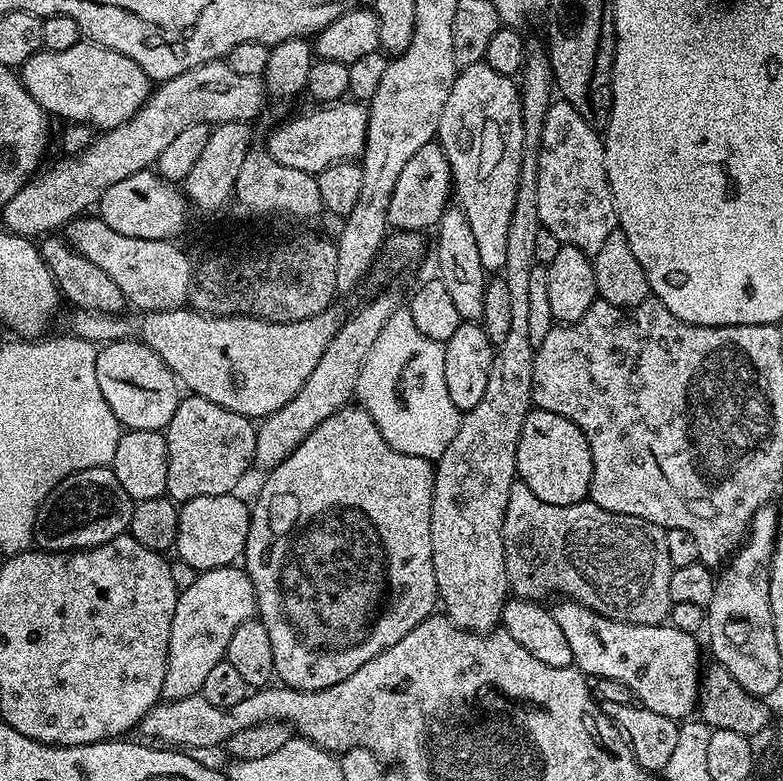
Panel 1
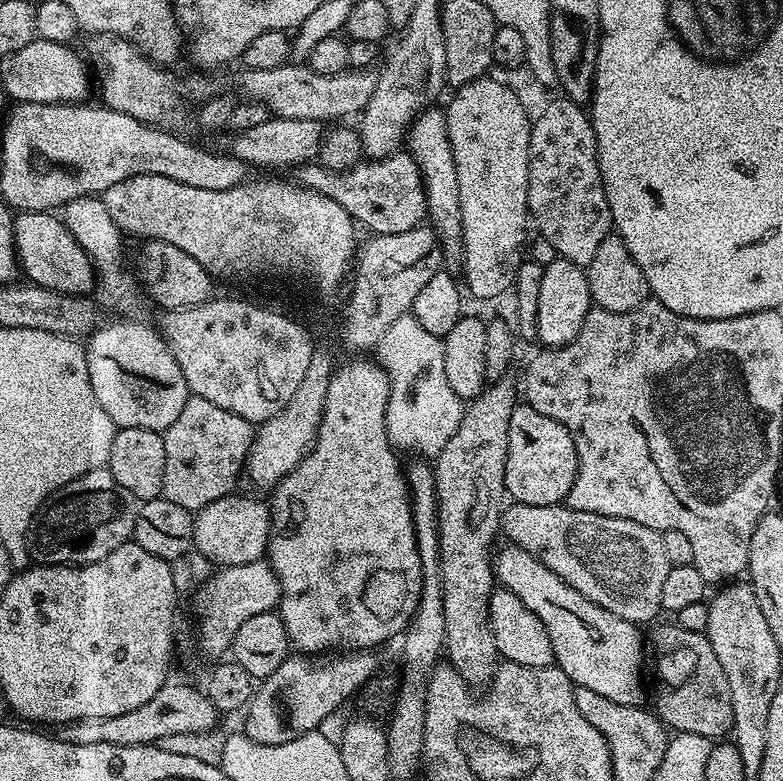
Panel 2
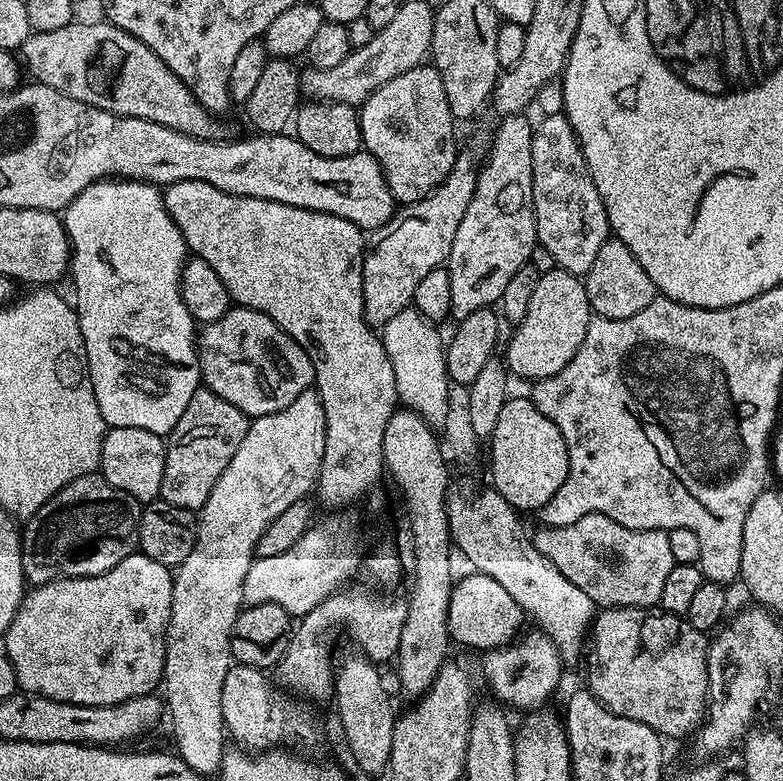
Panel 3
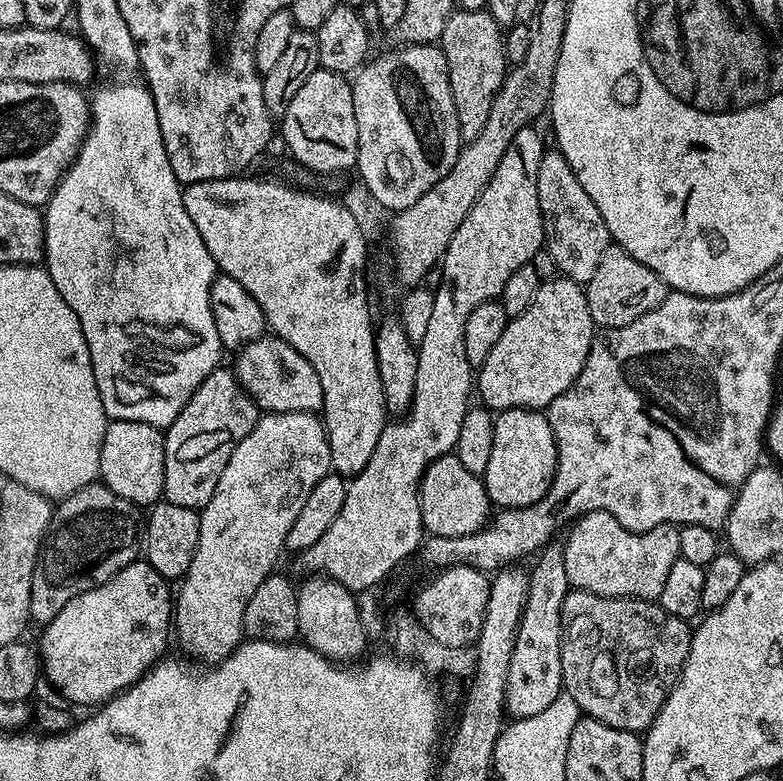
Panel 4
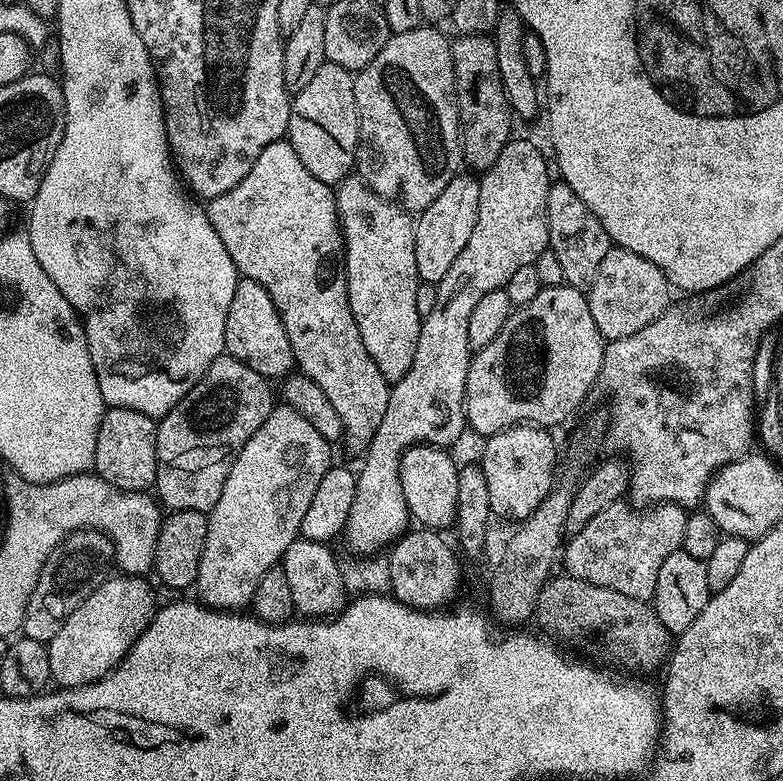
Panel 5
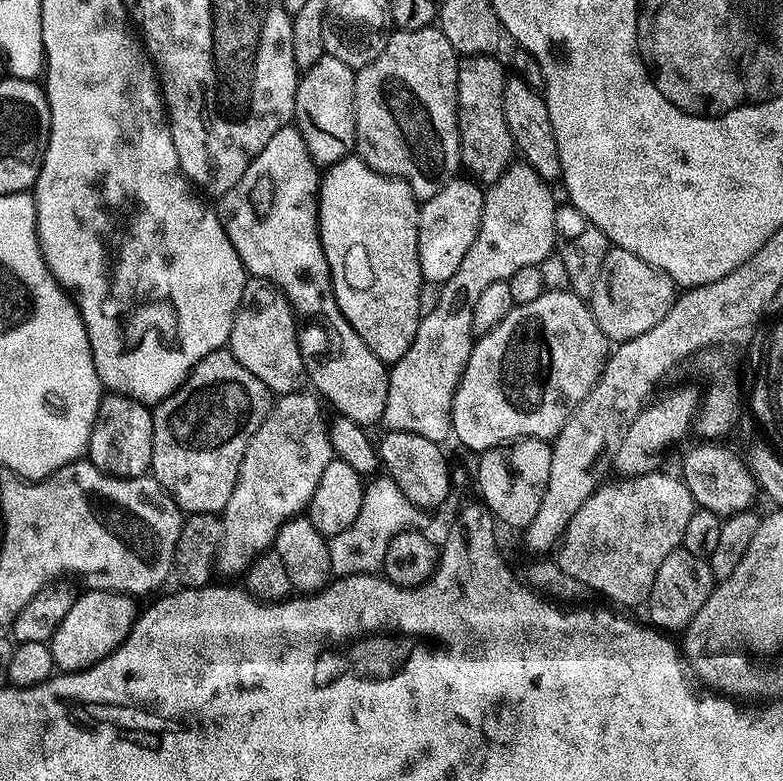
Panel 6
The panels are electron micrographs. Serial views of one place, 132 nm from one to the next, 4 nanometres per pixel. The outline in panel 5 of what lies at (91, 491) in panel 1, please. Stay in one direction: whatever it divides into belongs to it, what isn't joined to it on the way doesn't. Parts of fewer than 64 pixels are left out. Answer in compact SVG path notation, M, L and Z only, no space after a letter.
M93 527L79 528L77 532L72 532L68 536L65 536L64 539L53 548L52 553L49 554L46 558L46 562L42 566L42 574L34 586L32 597L28 603L28 614L24 618L24 627L22 629L23 635L27 637L27 639L47 646L54 638L54 634L58 634L58 630L62 630L62 622L64 619L67 618L101 582L108 579L110 573L113 571L115 559L116 547L112 544L112 537L101 530L97 530Z

